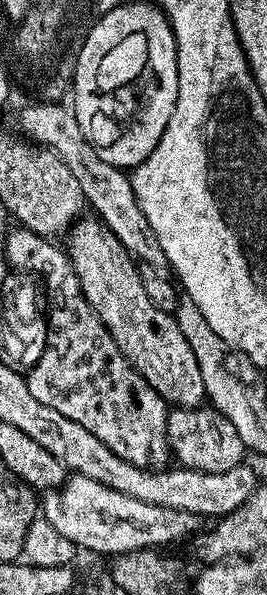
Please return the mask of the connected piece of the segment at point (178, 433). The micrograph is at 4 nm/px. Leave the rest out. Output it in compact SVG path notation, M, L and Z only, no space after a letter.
M204 393L194 396L193 401L172 406L171 434L177 444L178 454L187 458L186 466L196 471L225 473L248 462L247 446L244 439L240 438L231 418L215 406L214 400Z

